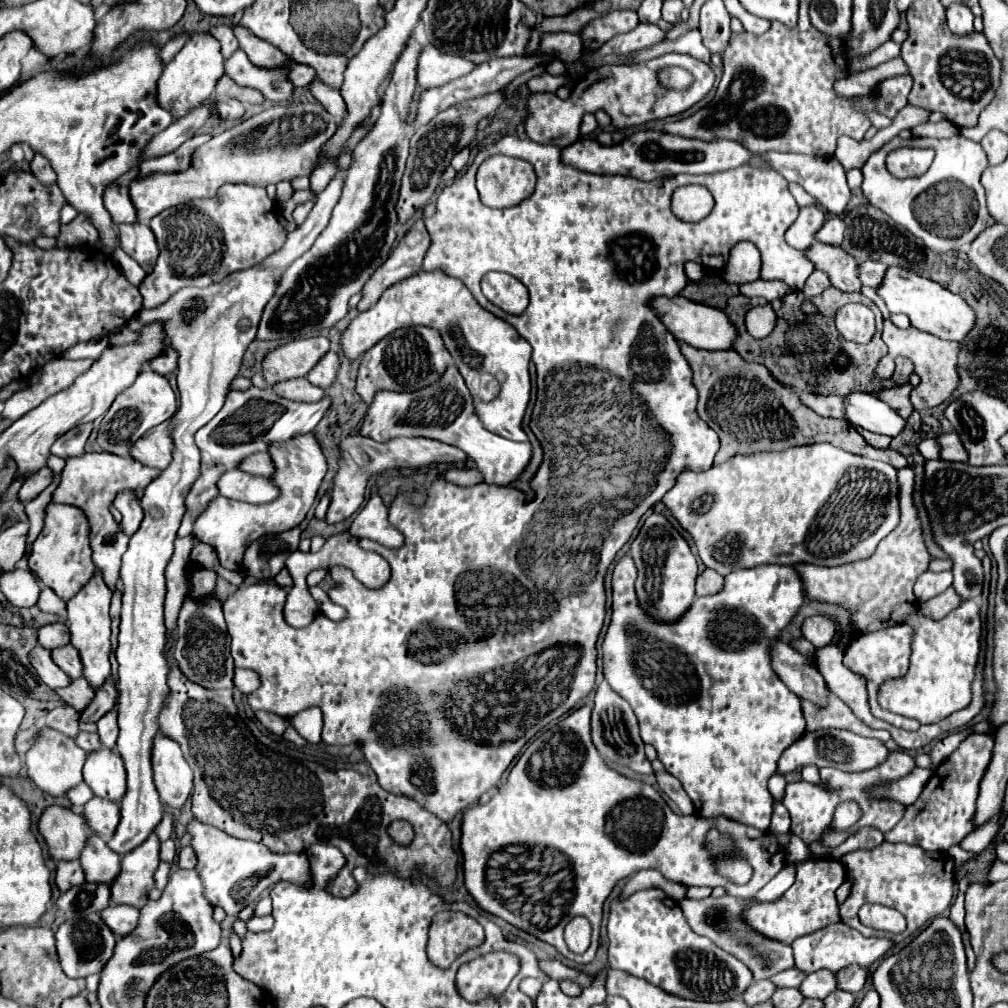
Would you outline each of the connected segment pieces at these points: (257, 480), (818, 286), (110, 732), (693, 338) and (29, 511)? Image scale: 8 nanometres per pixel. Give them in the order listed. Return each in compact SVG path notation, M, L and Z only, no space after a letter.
M229 470L225 472L219 482L217 482L219 494L227 496L231 500L243 500L251 504L261 504L261 502L271 502L277 498L279 490L273 486L271 478L263 476L249 476L239 470Z
M815 270L807 279L807 284L805 284L805 288L803 288L803 294L805 294L805 298L811 298L821 294L821 292L823 292L825 288L829 288L829 286L831 286L831 284L829 284L829 280L827 280L827 274Z
M111 710L111 712L107 712L103 718L99 718L97 728L99 728L99 738L101 738L103 746L115 748L117 734L119 734L119 726L117 726L117 710Z
M655 296L651 298L651 308L655 310L657 318L665 324L665 328L679 340L687 342L693 348L703 348L703 350L729 350L737 332L735 326L729 322L723 310L711 308L707 304L693 302L683 296Z
M61 474L55 475L52 484L49 485L39 496L37 496L37 498L30 501L25 506L25 512L30 522L30 529L26 542L25 555L22 559L23 563L27 562L31 554L33 542L43 529L46 506L51 501L52 494L57 488L60 480Z

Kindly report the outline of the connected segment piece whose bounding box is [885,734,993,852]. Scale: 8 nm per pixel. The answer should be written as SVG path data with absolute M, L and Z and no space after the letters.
M971 734L967 736L957 750L941 764L941 768L929 778L921 796L915 804L905 808L905 816L901 822L885 834L887 842L907 842L921 844L925 850L949 850L959 844L973 830L973 814L975 800L979 792L979 780L989 764L993 748L991 734Z

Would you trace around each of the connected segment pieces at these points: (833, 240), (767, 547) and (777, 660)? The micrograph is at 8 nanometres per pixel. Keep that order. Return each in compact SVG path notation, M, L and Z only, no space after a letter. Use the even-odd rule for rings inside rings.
M827 218L825 224L821 226L821 230L815 234L817 242L823 244L831 244L831 246L839 246L843 242L843 220L841 218Z
M807 444L793 446L779 452L751 452L737 454L723 464L713 464L703 472L683 470L677 476L675 486L663 496L665 506L691 532L703 564L721 576L727 576L739 568L753 568L761 564L799 564L815 560L807 552L807 532L811 532L811 520L823 506L823 500L831 496L839 476L847 472L851 454L831 444Z
M775 640L771 644L771 666L791 692L811 702L825 704L829 690L811 656L803 656L791 650L791 646L787 646L785 642Z

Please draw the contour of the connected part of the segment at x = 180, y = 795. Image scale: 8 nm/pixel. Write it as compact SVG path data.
M157 732L153 738L151 764L153 782L161 802L171 808L181 808L191 794L193 772L185 762L179 744Z

